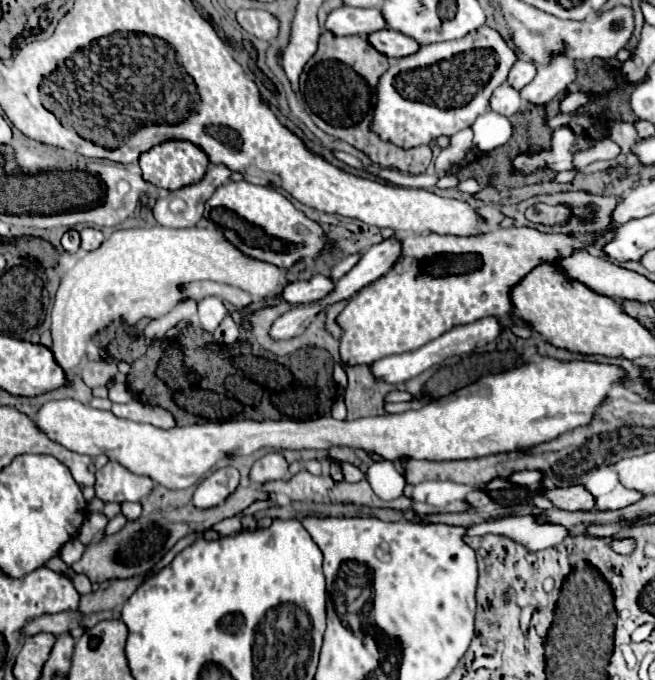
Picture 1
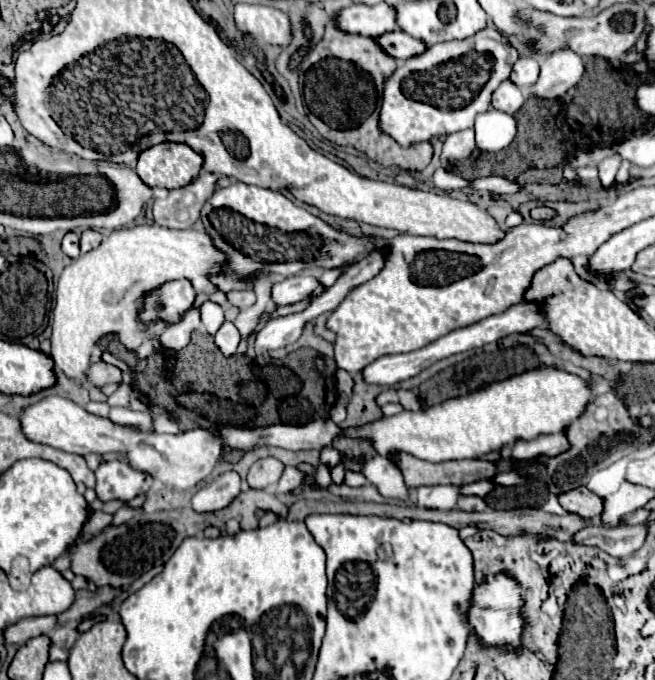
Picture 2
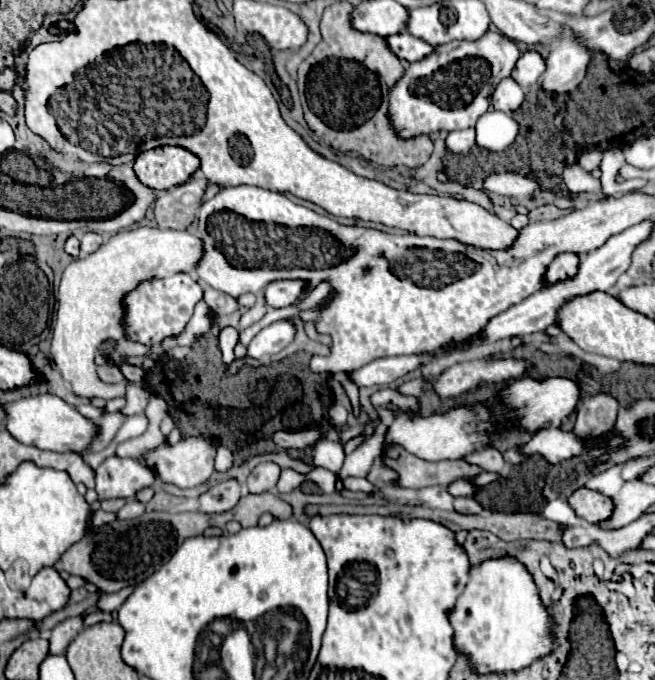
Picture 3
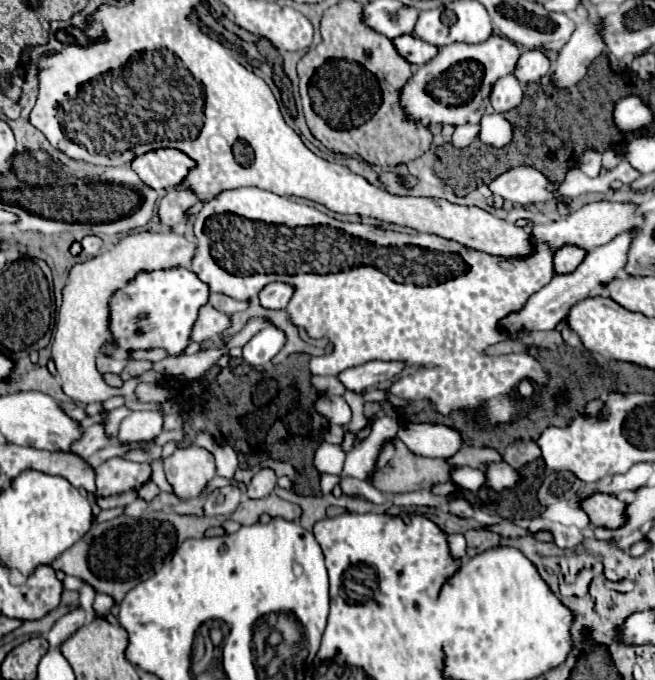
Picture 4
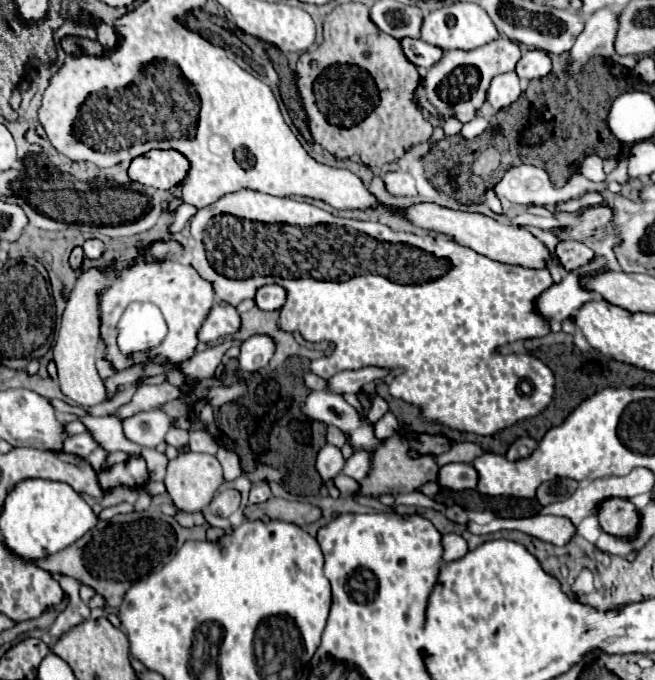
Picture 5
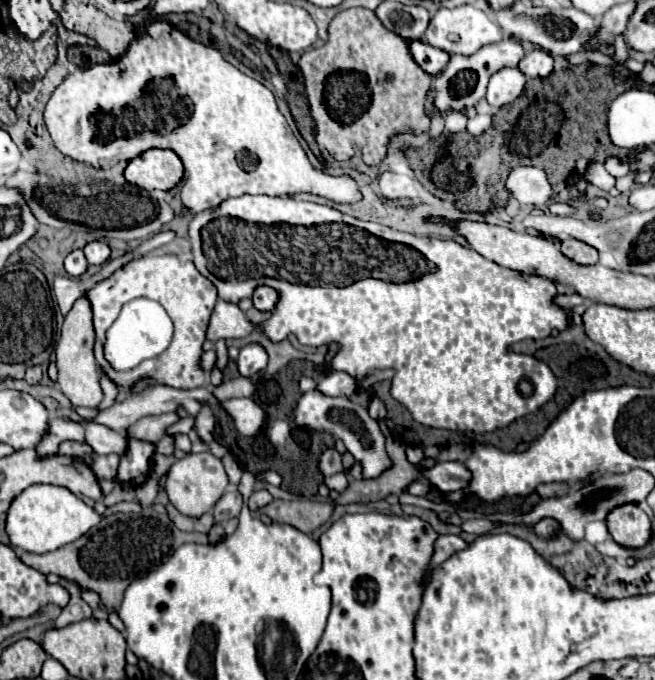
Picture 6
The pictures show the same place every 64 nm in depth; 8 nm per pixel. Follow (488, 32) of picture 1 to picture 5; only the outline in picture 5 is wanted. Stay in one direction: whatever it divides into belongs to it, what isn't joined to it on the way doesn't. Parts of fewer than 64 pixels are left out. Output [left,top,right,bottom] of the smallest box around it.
[416,38,520,122]

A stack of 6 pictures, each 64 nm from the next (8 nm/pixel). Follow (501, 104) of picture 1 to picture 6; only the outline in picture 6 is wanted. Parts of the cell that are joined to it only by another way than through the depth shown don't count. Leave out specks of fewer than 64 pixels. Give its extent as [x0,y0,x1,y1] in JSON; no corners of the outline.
[486,68,526,106]

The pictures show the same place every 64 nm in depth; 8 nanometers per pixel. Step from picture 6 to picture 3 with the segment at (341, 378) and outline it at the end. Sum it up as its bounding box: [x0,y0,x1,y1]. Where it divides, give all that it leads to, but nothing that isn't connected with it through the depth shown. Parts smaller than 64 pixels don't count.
[348,356,428,386]

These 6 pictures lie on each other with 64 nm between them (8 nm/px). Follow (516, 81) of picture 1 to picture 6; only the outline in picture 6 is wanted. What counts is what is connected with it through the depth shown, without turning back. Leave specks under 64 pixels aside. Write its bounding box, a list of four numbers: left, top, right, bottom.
[518,48,554,78]

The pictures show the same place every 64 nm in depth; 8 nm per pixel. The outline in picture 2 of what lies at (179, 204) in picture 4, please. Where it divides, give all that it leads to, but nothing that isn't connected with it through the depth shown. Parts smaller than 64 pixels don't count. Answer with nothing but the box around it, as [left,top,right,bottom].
[154,170,218,228]

